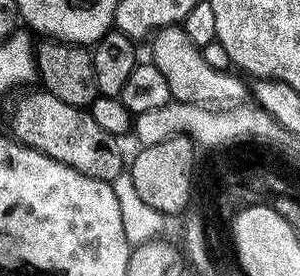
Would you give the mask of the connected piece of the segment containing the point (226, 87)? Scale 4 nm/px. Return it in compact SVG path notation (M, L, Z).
M182 25L177 26L170 26L167 30L161 30L158 34L154 35L153 43L155 42L155 47L152 48L151 54L153 57L153 65L158 68L158 70L161 72L161 76L165 76L165 81L169 83L169 92L171 93L172 99L177 102L188 102L191 106L205 106L208 108L234 108L237 106L242 106L244 103L248 101L249 98L249 86L246 86L245 83L242 82L239 77L236 76L234 73L231 72L224 72L221 70L218 70L217 68L212 68L211 65L207 63L205 60L205 56L203 55L203 51L201 47L199 47L197 44L193 44L193 40L189 40L189 36L187 35L186 29Z

